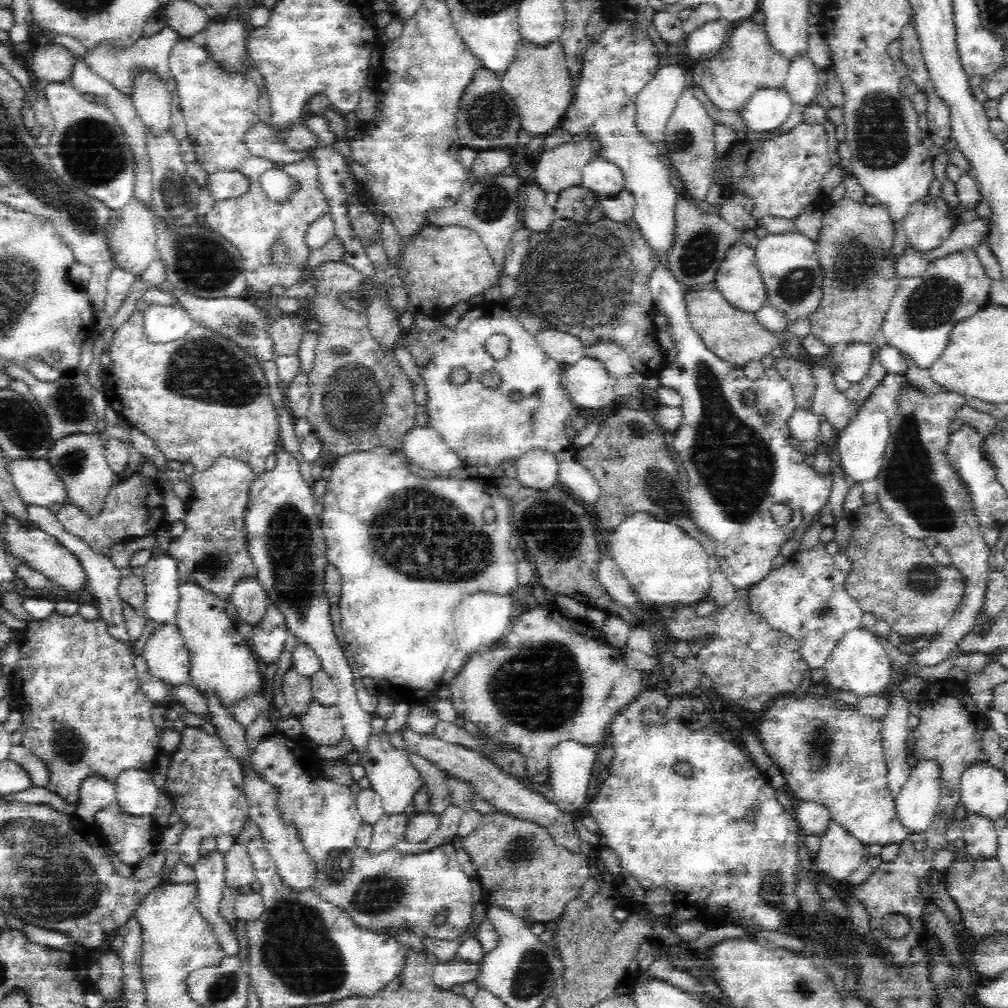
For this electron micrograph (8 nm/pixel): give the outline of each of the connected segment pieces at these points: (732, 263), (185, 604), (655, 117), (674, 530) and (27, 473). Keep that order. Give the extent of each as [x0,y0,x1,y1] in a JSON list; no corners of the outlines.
[[714,240,768,314],[176,584,264,710],[636,66,690,138],[606,510,710,606],[6,458,66,508]]

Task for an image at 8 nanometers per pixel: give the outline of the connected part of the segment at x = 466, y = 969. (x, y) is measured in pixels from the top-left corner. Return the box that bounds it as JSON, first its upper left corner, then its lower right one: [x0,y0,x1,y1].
[434,958,484,992]

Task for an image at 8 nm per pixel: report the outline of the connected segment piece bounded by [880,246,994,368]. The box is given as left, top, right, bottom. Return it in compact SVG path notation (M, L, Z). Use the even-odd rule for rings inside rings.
M966 246L966 250L958 250L958 252L950 252L942 258L936 258L932 262L928 262L928 268L924 274L920 276L902 276L898 290L896 290L896 298L886 314L884 326L880 328L880 340L892 348L896 348L898 352L908 356L908 364L916 366L916 368L930 368L944 352L944 348L948 346L950 334L956 328L958 322L964 322L966 318L972 318L974 314L980 314L980 310L984 310L990 304L990 290L992 290L992 276L988 274L988 270L984 268L982 260L978 258L978 252L974 246Z

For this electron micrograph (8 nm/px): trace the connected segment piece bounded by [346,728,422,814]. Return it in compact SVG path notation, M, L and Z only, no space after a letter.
M384 728L382 732L372 732L364 752L354 752L346 758L346 762L350 764L360 764L366 768L366 776L372 784L372 790L378 792L378 796L382 798L382 804L384 804L384 812L386 814L398 814L406 808L412 808L414 804L414 794L418 792L420 788L420 772L414 768L414 764L410 762L410 752L408 748L404 750L396 750L392 744L390 744L390 732Z

